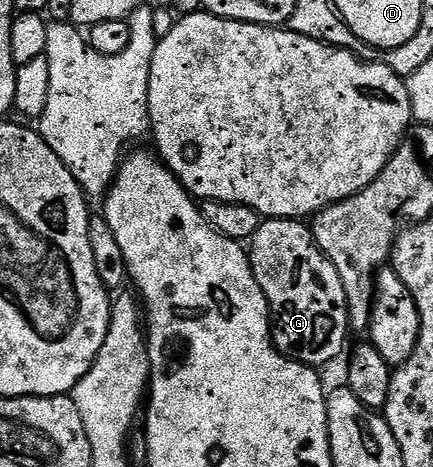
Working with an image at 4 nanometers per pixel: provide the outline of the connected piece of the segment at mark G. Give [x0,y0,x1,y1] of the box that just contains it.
[249,218,349,368]

